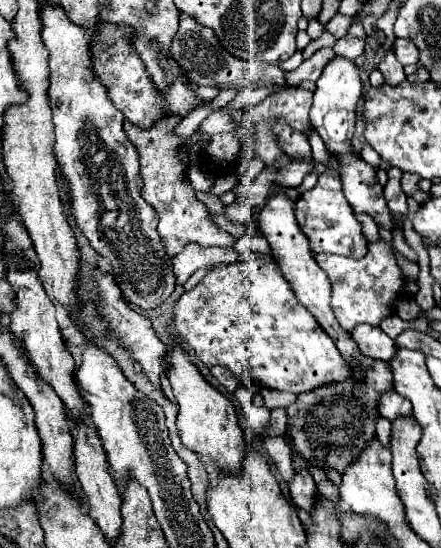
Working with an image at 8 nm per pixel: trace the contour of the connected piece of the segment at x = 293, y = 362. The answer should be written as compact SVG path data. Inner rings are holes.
M250 252L250 256L252 258L246 258L236 264L222 264L212 268L196 288L184 292L174 306L174 322L170 326L170 332L182 336L182 340L196 352L196 356L206 366L226 366L242 384L244 356L248 358L252 380L264 388L302 394L332 382L344 382L346 376L350 378L350 366L342 360L342 354L338 352L336 344L332 344L332 338L320 328L320 324L316 324L314 316L296 300L276 260L254 252Z

